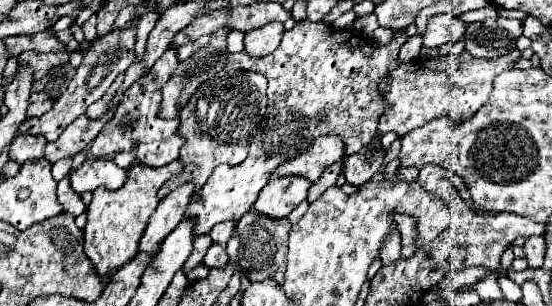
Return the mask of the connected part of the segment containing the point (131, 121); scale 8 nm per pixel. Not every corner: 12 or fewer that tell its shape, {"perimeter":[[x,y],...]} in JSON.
{"perimeter":[[168,48],[126,92],[92,142],[104,158],[178,158],[178,120],[160,120],[160,88],[178,66]]}

